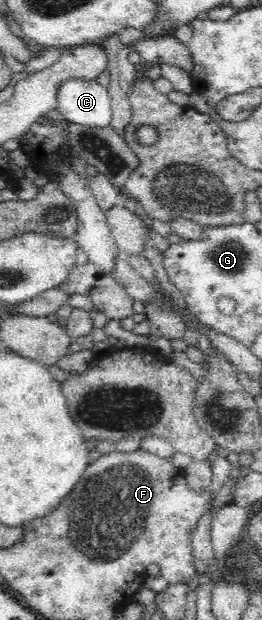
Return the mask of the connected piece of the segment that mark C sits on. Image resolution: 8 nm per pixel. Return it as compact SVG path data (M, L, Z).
M70 78L59 86L58 110L65 121L99 128L112 120L112 105L108 88L96 81Z

